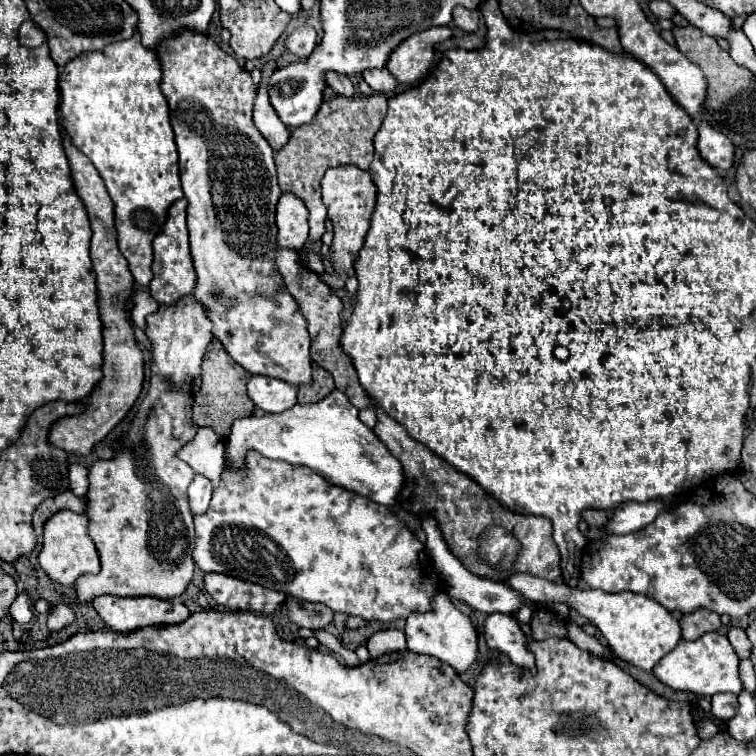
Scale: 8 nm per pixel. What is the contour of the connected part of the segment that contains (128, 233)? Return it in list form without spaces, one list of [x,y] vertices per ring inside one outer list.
[[[136,32],[128,40],[110,44],[98,52],[86,52],[70,60],[60,74],[60,120],[70,134],[74,146],[84,152],[100,172],[106,190],[114,202],[118,248],[128,260],[128,268],[140,286],[148,286],[152,280],[152,240],[162,230],[168,208],[172,202],[182,198],[180,172],[178,172],[178,150],[174,132],[168,116],[168,102],[160,90],[162,66],[154,50],[148,50],[140,42]]]

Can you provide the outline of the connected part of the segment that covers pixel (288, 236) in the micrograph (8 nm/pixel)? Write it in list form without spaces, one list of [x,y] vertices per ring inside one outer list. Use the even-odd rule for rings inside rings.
[[[284,192],[276,208],[276,224],[278,246],[300,250],[308,240],[308,212],[302,198],[292,192]]]

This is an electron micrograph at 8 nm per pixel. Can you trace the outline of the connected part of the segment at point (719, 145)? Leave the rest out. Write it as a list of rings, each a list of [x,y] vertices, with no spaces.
[[[706,122],[698,126],[698,150],[700,156],[718,170],[728,170],[734,162],[734,144]]]

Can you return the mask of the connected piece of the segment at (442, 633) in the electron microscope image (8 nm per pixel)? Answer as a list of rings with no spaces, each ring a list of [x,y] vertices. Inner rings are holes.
[[[438,592],[434,596],[434,608],[430,612],[414,612],[414,616],[406,618],[406,642],[408,650],[416,654],[434,656],[446,664],[450,664],[458,674],[466,672],[476,660],[476,630],[468,616],[464,616],[452,602],[446,592]]]

